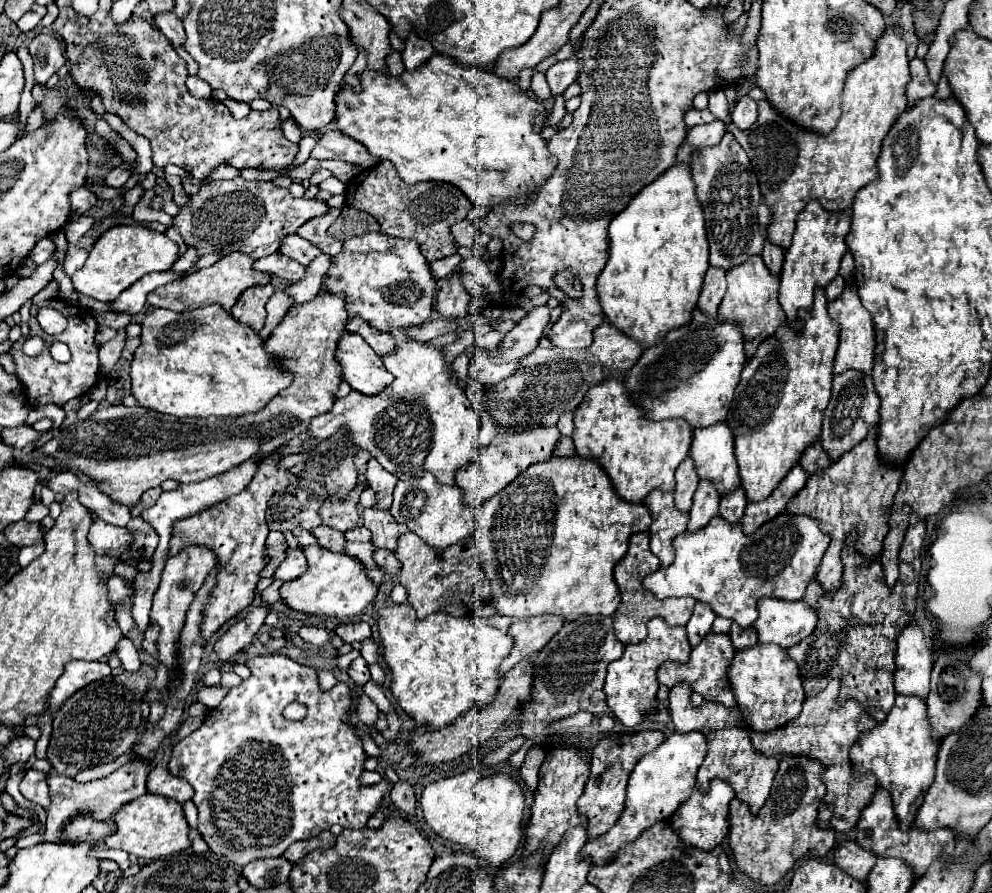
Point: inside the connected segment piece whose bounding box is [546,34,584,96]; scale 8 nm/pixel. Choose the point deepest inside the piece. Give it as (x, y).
(562, 74)

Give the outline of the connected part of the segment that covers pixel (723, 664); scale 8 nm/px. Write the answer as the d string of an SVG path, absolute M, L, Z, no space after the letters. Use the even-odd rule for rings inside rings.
M710 632L696 648L692 648L690 652L690 660L686 664L664 664L660 670L658 670L658 682L672 688L680 682L686 682L692 692L698 692L704 696L704 700L710 700L710 702L718 702L718 704L724 704L726 708L734 708L736 706L736 700L734 700L734 694L730 690L730 682L728 682L728 668L730 668L730 660L734 658L734 648L732 648L732 642L730 642L730 636L728 634L714 634Z

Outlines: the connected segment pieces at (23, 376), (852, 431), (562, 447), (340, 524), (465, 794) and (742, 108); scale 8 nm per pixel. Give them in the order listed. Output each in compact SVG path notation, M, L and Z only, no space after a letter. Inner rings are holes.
M60 298L50 300L48 306L60 310L68 318L66 330L60 336L48 336L48 334L44 334L42 328L40 328L40 324L36 322L38 306L34 304L32 310L30 310L30 334L28 336L40 336L40 338L44 338L44 350L38 356L26 356L22 352L24 338L18 338L18 344L12 344L12 348L8 350L12 354L12 360L14 360L14 366L16 366L16 372L14 374L22 382L24 390L28 392L28 404L30 406L42 406L42 404L64 406L68 400L86 394L94 386L94 382L98 378L98 368L100 368L100 362L98 362L98 346L94 344L94 334L96 334L96 328L98 328L96 318L92 314L88 314L86 310L78 310L74 304L66 304ZM54 340L60 340L60 342L64 342L64 344L70 346L72 360L68 364L58 364L58 362L52 360L48 348L50 348L50 344Z
M854 370L834 376L832 398L826 408L824 428L822 428L822 448L826 450L830 462L840 460L846 452L850 452L850 448L854 448L868 436L868 430L878 424L878 408L880 400L874 392L870 376L862 376L860 372Z
M560 438L554 450L554 456L574 456L574 442L572 438Z
M356 486L354 490L348 492L348 496L344 500L328 500L320 510L322 524L326 524L330 528L336 528L340 532L346 532L346 530L354 528L356 522L358 522L356 502L358 502L360 492L362 492L362 488Z
M466 770L458 776L428 784L422 792L420 808L424 822L436 836L464 846L488 866L500 868L520 846L524 800L524 790L512 776L492 774L480 778L476 770Z
M744 96L738 100L734 112L732 112L732 122L738 130L748 130L754 120L758 116L758 110L756 110L756 102L750 98L750 96Z

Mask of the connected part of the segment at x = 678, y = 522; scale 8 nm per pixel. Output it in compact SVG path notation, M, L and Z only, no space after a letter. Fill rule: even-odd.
M650 492L644 500L650 510L650 552L658 556L660 566L668 568L674 562L672 540L686 530L688 512L680 512L674 506L672 492Z

